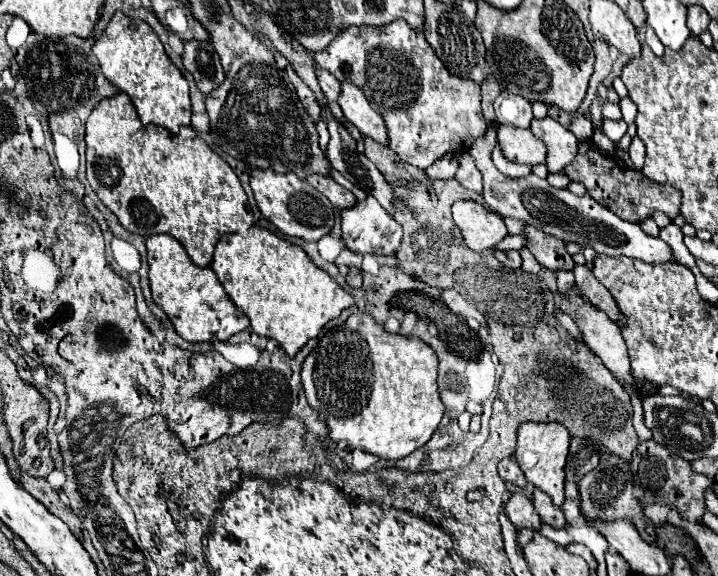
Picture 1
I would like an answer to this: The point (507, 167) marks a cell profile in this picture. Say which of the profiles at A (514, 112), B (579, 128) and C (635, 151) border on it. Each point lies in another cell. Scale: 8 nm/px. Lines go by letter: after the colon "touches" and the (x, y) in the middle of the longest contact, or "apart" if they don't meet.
A: apart
B: apart
C: apart

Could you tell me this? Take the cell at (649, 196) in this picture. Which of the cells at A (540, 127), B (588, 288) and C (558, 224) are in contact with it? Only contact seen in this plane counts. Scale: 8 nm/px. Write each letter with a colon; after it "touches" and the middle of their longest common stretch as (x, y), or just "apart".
A: touches (574, 156)
B: apart
C: touches (611, 211)

